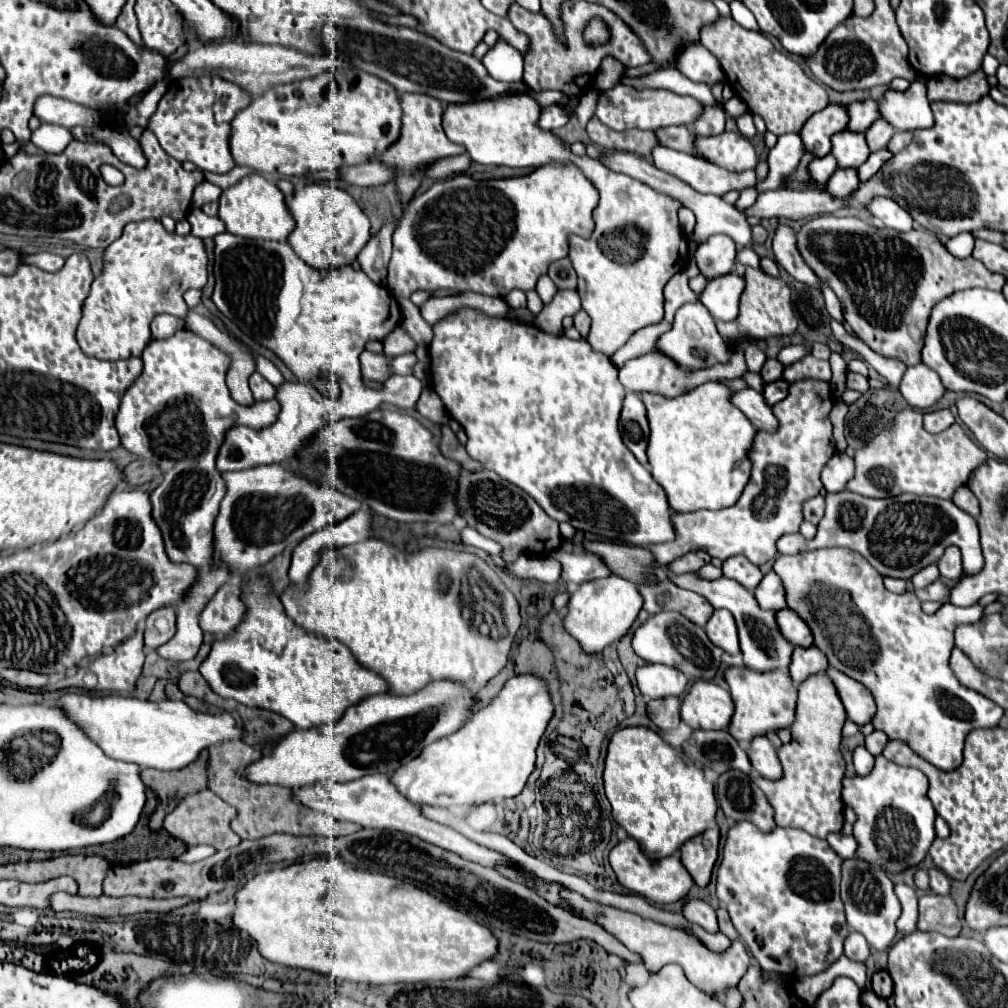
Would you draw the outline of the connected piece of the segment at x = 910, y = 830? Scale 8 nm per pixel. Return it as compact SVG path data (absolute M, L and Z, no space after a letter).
M883 755L875 757L875 767L865 777L843 777L843 803L857 815L853 837L857 841L855 857L869 865L897 875L909 867L917 867L935 839L935 809L927 797L929 781L913 767L901 767L887 761Z

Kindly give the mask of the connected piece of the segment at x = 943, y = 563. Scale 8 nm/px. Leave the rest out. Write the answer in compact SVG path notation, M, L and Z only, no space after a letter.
M955 545L947 547L937 565L939 565L941 577L947 577L947 579L957 581L957 579L959 579L959 573L963 571L963 565L961 565L961 551L959 551Z

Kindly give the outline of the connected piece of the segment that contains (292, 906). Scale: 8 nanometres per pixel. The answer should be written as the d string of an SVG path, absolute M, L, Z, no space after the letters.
M317 857L305 865L293 863L283 869L259 873L233 893L233 903L235 909L231 921L239 923L235 927L255 939L257 949L265 959L327 973L335 979L373 985L447 981L463 977L475 967L473 961L479 965L497 953L497 939L471 915L451 907L409 881L353 869L339 857Z

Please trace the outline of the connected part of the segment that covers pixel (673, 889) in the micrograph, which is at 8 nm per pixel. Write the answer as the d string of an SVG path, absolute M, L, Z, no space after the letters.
M627 837L625 841L617 843L611 853L609 853L609 863L619 879L619 883L623 887L627 887L629 891L653 901L653 903L677 903L679 899L687 897L689 889L693 887L693 879L689 875L689 871L683 867L679 851L671 857L665 857L661 861L649 861L643 851L639 849L639 843L631 837Z

